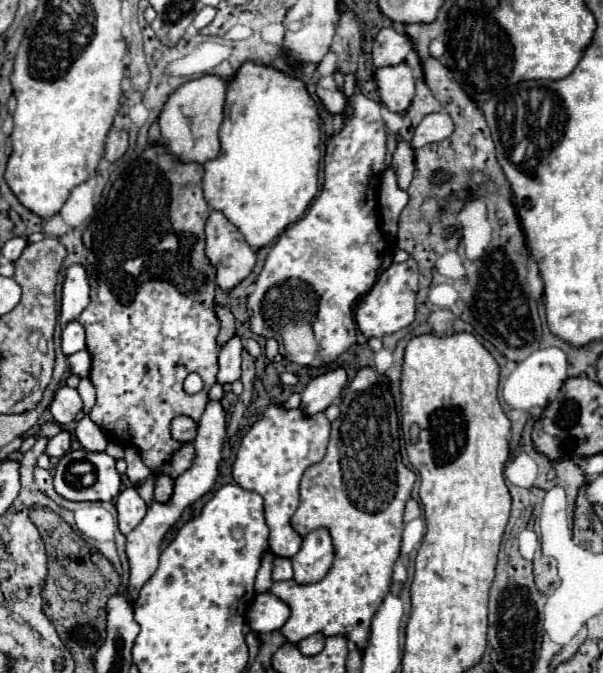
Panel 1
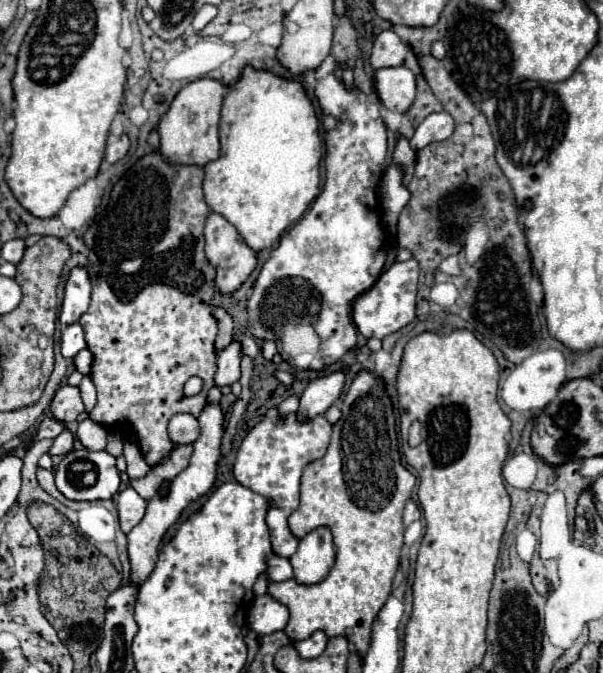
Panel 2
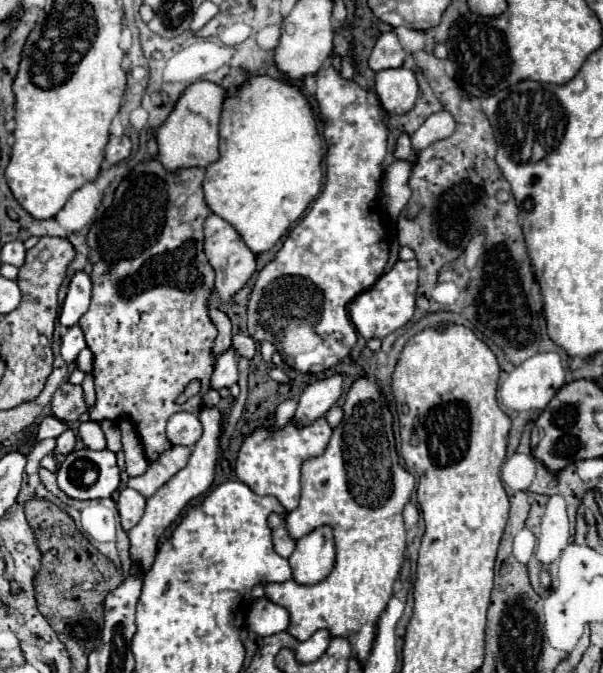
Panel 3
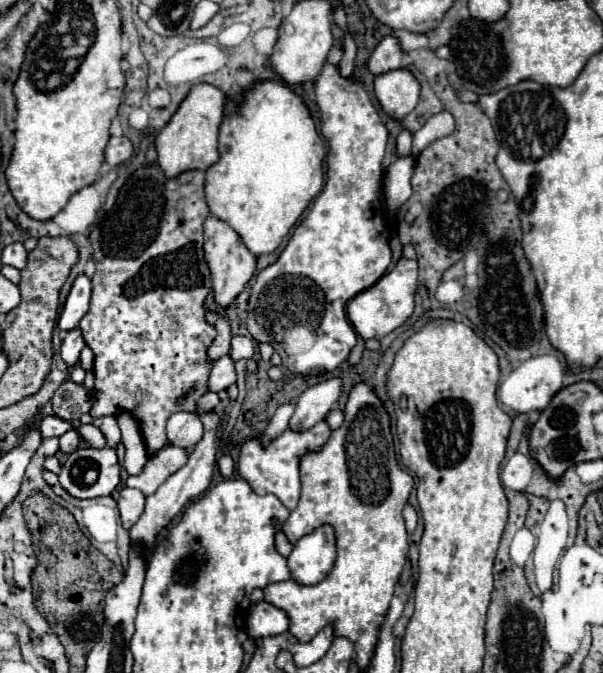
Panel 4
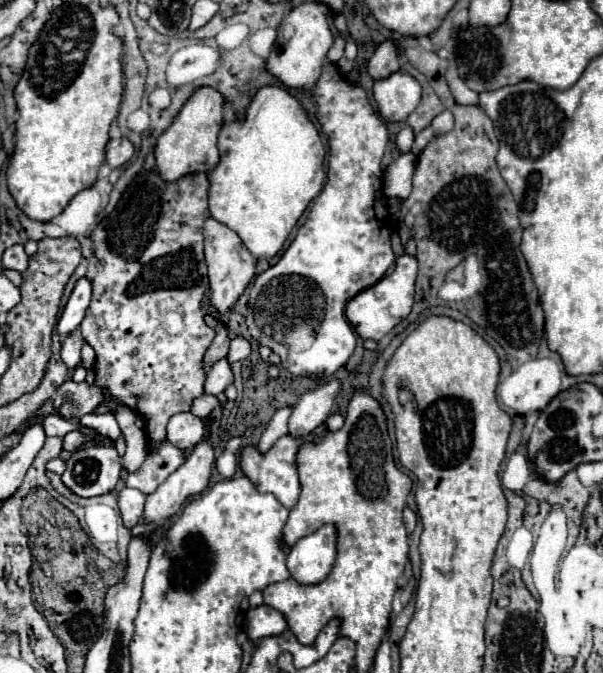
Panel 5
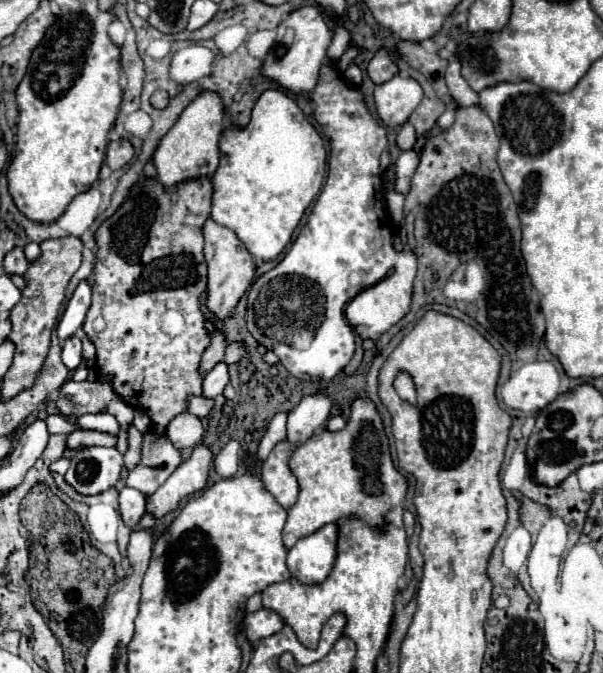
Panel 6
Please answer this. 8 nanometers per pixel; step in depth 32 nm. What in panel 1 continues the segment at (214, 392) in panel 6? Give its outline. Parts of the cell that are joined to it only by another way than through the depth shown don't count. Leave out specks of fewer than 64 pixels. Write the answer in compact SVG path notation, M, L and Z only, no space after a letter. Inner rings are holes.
M232 336L222 348L220 348L220 356L218 356L218 364L220 364L220 372L218 372L218 382L220 384L232 384L234 380L240 378L240 362L242 362L242 338L240 336Z

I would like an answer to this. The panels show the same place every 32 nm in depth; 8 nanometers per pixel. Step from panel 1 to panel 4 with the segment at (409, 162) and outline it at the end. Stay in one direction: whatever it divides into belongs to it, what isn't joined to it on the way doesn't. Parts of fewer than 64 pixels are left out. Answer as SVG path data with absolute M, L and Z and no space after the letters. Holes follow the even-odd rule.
M402 130L400 136L398 136L398 150L396 150L396 154L398 156L412 156L410 144L412 144L412 134L408 130Z

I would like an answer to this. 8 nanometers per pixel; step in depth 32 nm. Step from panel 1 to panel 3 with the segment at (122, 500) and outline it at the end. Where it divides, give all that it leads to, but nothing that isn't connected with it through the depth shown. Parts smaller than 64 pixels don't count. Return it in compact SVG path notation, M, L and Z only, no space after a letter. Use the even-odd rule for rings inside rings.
M124 488L120 494L118 494L118 512L120 512L120 520L122 520L122 530L128 532L134 524L138 524L138 520L142 518L144 514L144 508L146 508L146 498L132 490L132 488Z

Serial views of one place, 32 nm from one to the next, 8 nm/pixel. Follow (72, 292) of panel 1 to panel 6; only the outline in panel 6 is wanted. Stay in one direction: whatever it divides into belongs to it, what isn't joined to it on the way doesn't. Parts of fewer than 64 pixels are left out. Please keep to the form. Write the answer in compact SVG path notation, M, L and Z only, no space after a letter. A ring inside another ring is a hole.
M82 280L76 286L76 290L74 290L70 302L66 304L66 310L64 310L64 314L62 314L60 322L58 322L56 332L58 332L60 340L66 340L74 332L80 330L80 326L82 326L82 322L86 318L86 312L90 308L90 296L92 296L92 288L90 288L88 280Z

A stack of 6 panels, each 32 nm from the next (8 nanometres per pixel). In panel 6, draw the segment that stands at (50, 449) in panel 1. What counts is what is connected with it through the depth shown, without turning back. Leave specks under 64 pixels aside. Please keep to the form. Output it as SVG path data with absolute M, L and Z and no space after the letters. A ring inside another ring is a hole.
M74 430L68 434L66 446L70 450L76 450L80 446L116 446L116 438L110 434L100 434L90 430Z

